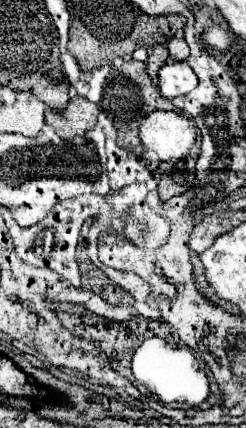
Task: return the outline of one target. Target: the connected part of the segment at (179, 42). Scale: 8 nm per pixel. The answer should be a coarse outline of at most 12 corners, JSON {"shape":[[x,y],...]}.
{"shape":[[174,36],[168,42],[170,60],[190,56],[186,40]]}

